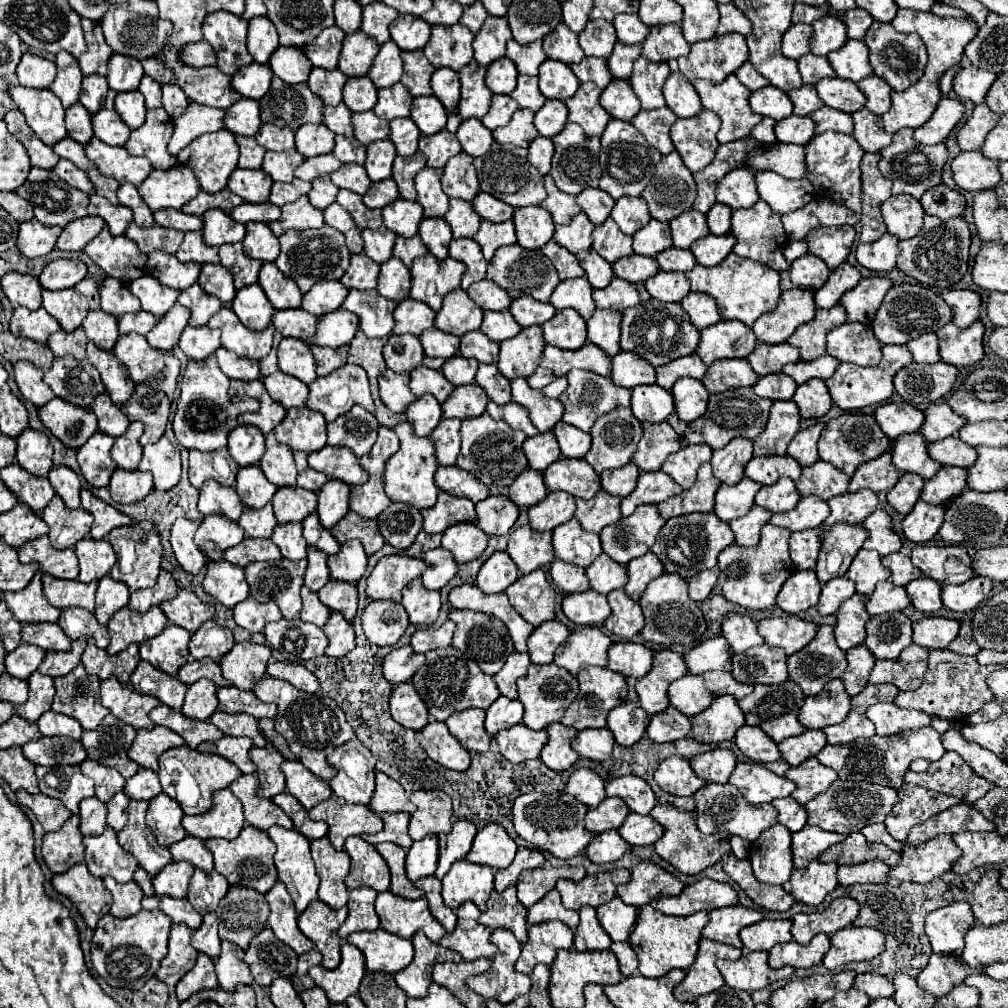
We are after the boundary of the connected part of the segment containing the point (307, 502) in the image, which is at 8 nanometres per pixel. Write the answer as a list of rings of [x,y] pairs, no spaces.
[[[284,486],[272,498],[278,524],[302,522],[308,514],[316,512],[316,494],[298,486]]]

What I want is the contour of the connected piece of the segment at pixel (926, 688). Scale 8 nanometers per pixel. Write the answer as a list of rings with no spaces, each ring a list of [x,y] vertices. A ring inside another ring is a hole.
[[[930,650],[928,670],[924,682],[914,692],[898,692],[894,704],[900,708],[914,708],[926,714],[936,714],[942,718],[968,718],[972,712],[980,710],[990,698],[992,690],[986,684],[990,672],[1002,668],[1002,664],[982,666],[974,656],[954,654],[950,650]]]

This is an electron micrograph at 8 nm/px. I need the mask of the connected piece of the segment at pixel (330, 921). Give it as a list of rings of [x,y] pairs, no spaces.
[[[314,900],[298,918],[298,928],[308,936],[316,950],[324,956],[322,966],[334,970],[340,964],[340,936],[338,928],[346,920],[348,908],[332,910],[322,900]]]

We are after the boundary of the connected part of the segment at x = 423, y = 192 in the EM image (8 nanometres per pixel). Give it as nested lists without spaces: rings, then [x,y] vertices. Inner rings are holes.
[[[426,166],[414,178],[416,192],[418,192],[418,202],[422,204],[426,218],[440,218],[450,208],[448,206],[448,196],[444,194],[444,190],[440,186],[442,174],[444,174],[442,168]]]

